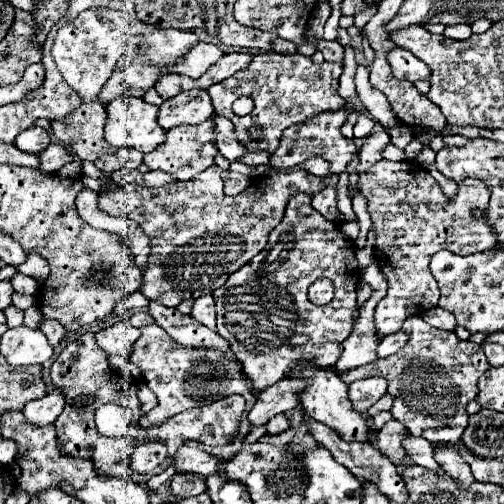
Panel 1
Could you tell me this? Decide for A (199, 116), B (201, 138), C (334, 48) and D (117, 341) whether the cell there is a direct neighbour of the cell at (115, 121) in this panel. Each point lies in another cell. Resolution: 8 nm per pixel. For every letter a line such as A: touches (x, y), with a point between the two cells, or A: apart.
A: touches (159, 123)
B: touches (158, 145)
C: apart
D: apart

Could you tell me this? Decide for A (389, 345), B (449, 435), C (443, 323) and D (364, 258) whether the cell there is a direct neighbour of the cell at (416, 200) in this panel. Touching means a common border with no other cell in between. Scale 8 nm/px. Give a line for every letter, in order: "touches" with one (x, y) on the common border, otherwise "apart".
A: touches (391, 332)
B: touches (408, 317)
C: touches (428, 309)
D: touches (374, 243)

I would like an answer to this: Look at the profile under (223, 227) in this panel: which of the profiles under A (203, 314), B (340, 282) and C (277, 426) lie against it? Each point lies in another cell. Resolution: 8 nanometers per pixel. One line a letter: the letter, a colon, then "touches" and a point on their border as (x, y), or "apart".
A: touches (202, 295)
B: touches (268, 236)
C: apart

